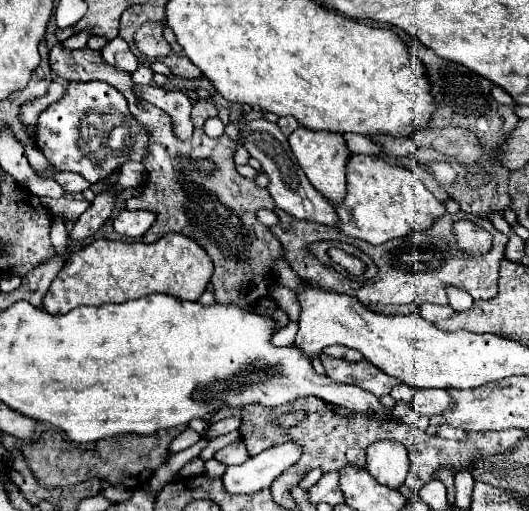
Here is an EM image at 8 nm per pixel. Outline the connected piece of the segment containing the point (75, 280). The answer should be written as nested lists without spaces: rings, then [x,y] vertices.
[[[164,234],[162,240],[154,244],[94,240],[92,244],[80,248],[78,252],[72,252],[66,258],[42,306],[50,314],[66,314],[80,304],[86,306],[102,306],[110,302],[122,304],[126,300],[158,292],[194,302],[206,290],[212,272],[214,266],[206,250],[202,250],[198,242],[186,238],[184,234]]]

